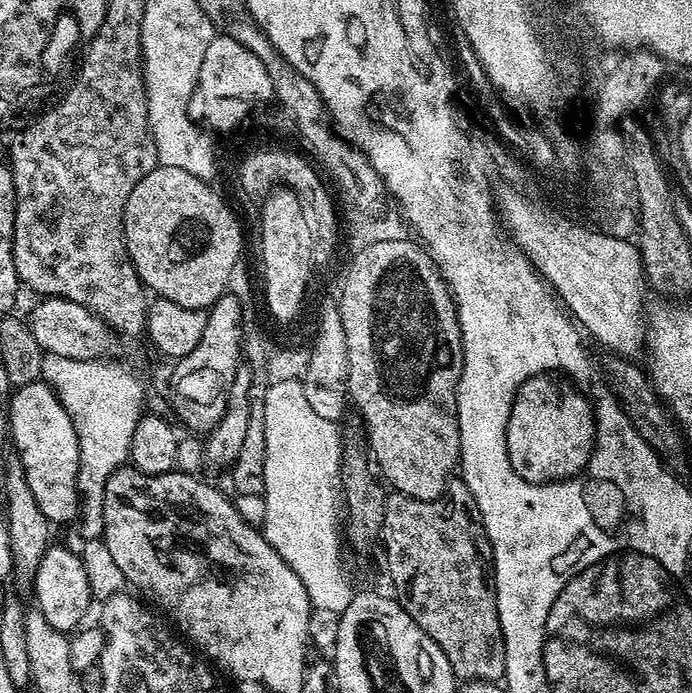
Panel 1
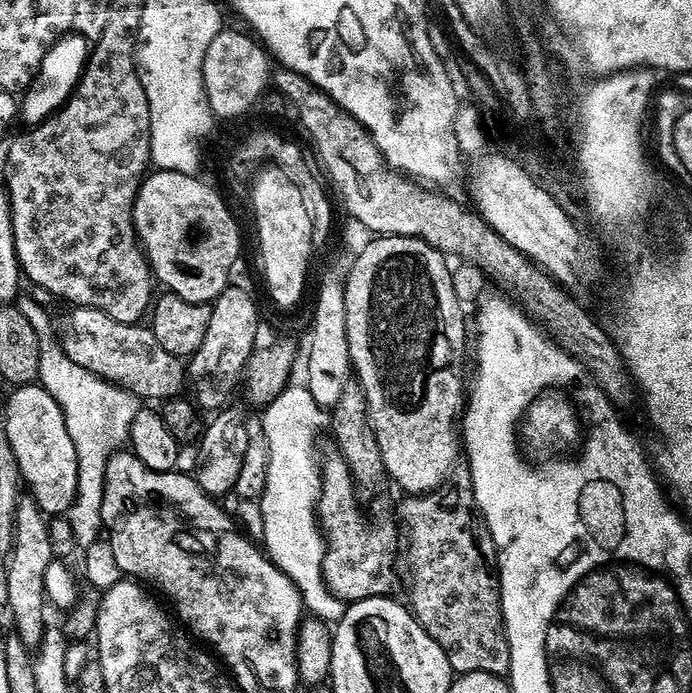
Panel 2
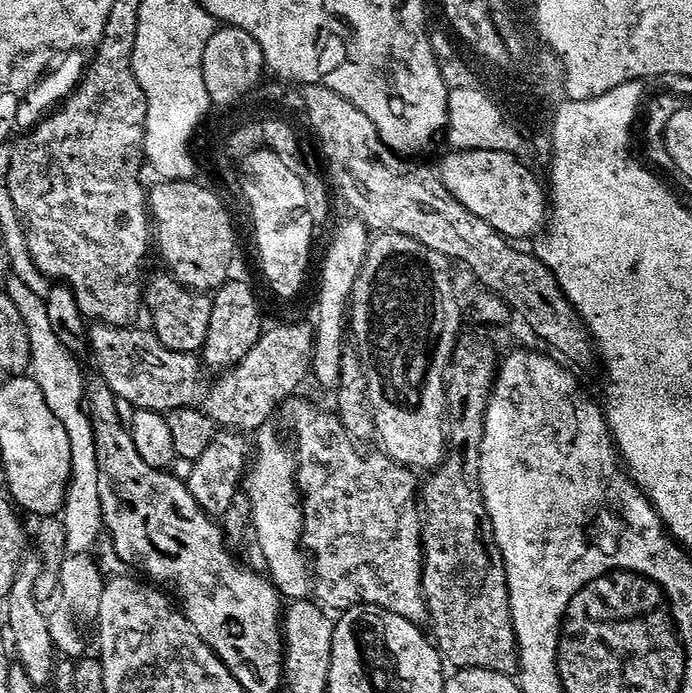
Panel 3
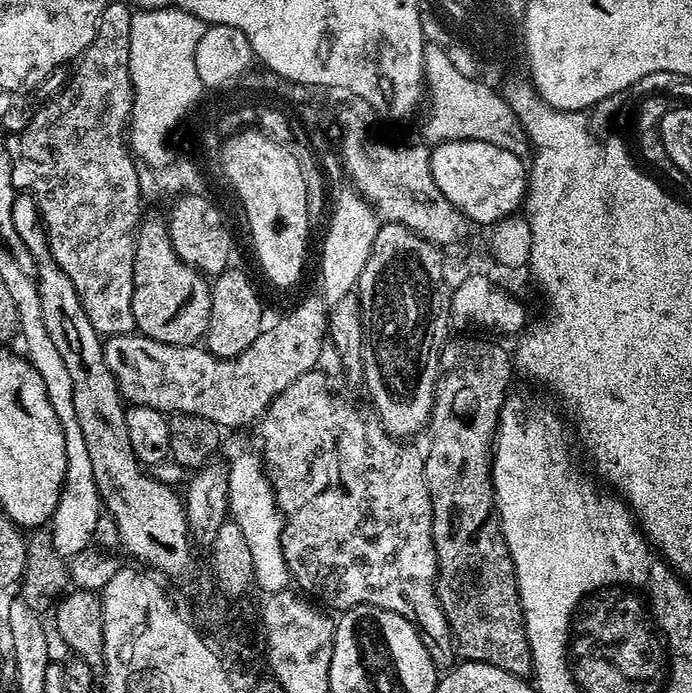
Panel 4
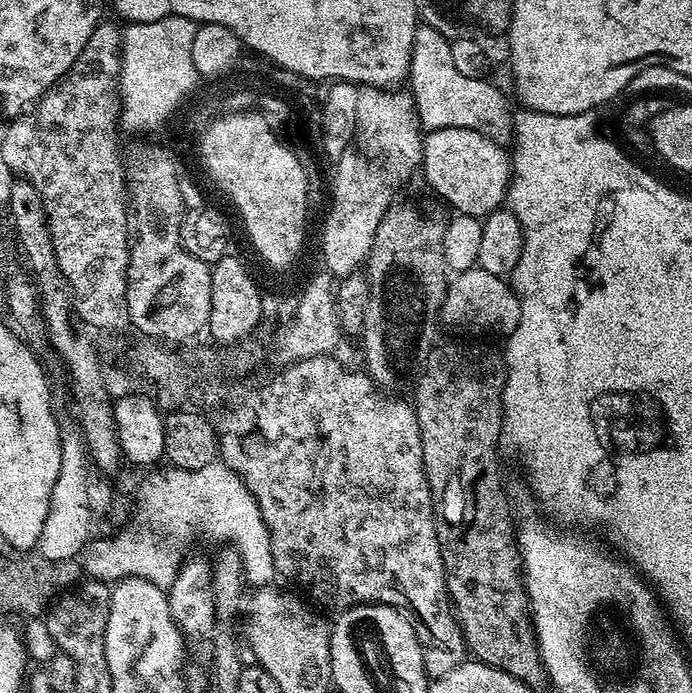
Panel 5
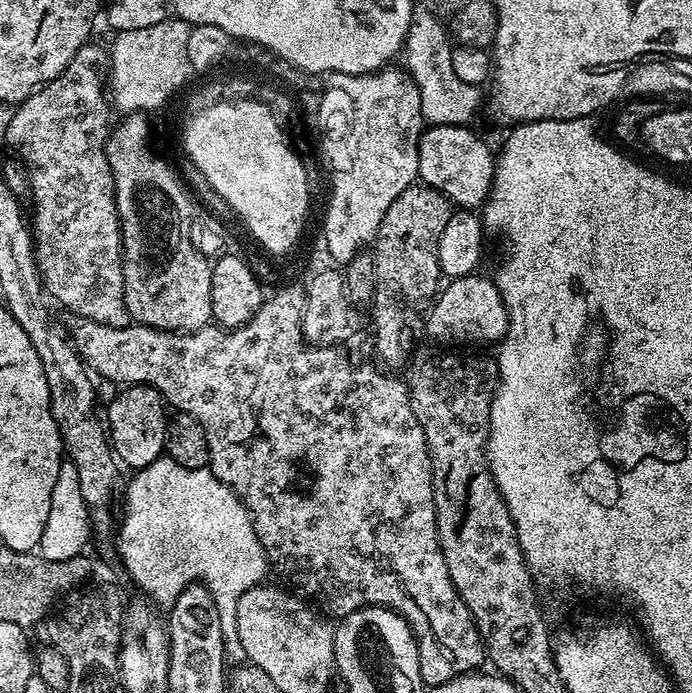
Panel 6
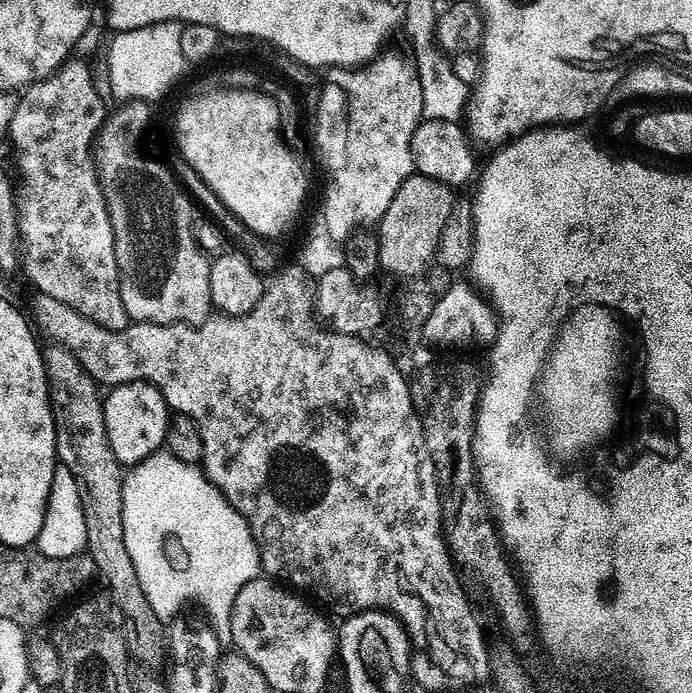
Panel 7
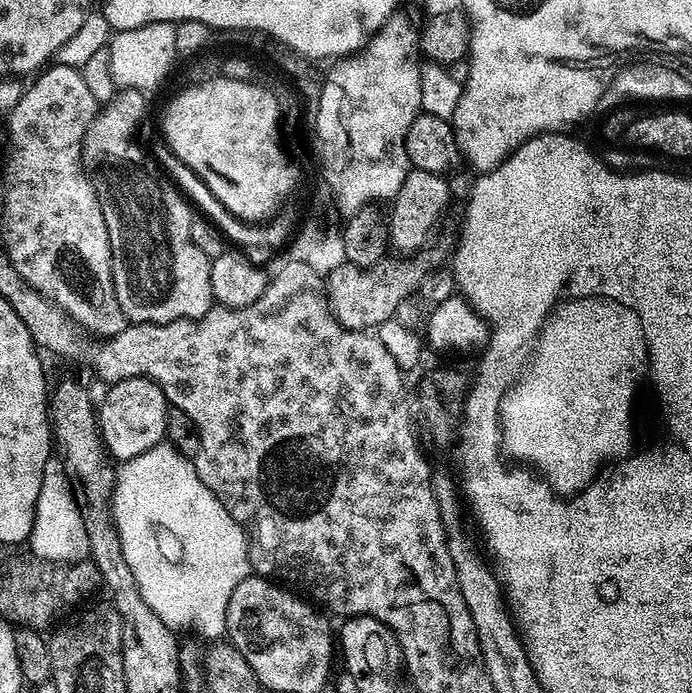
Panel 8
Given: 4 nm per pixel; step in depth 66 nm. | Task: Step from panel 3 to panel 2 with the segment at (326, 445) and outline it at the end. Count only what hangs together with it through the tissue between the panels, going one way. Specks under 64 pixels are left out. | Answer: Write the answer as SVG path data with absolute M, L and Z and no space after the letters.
M339 454L325 460L323 457L316 518L324 534L324 584L345 602L387 596L396 584L397 525L371 524L364 520L360 505L357 489L352 484L352 475L343 457Z

